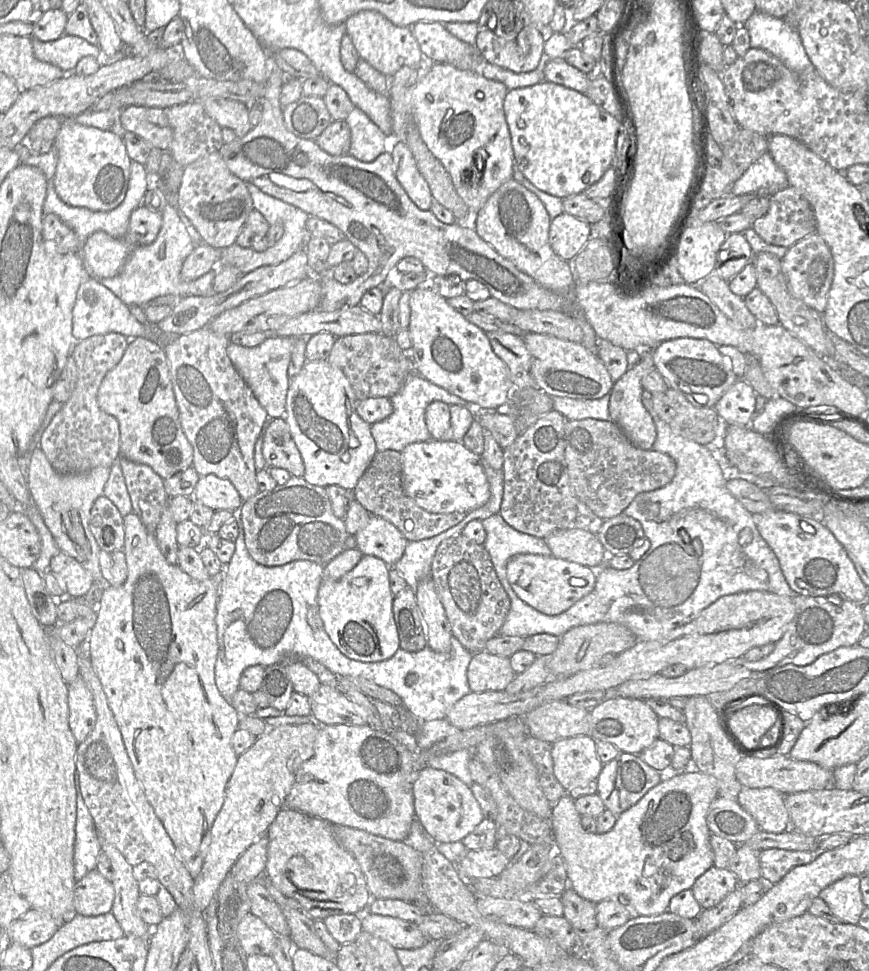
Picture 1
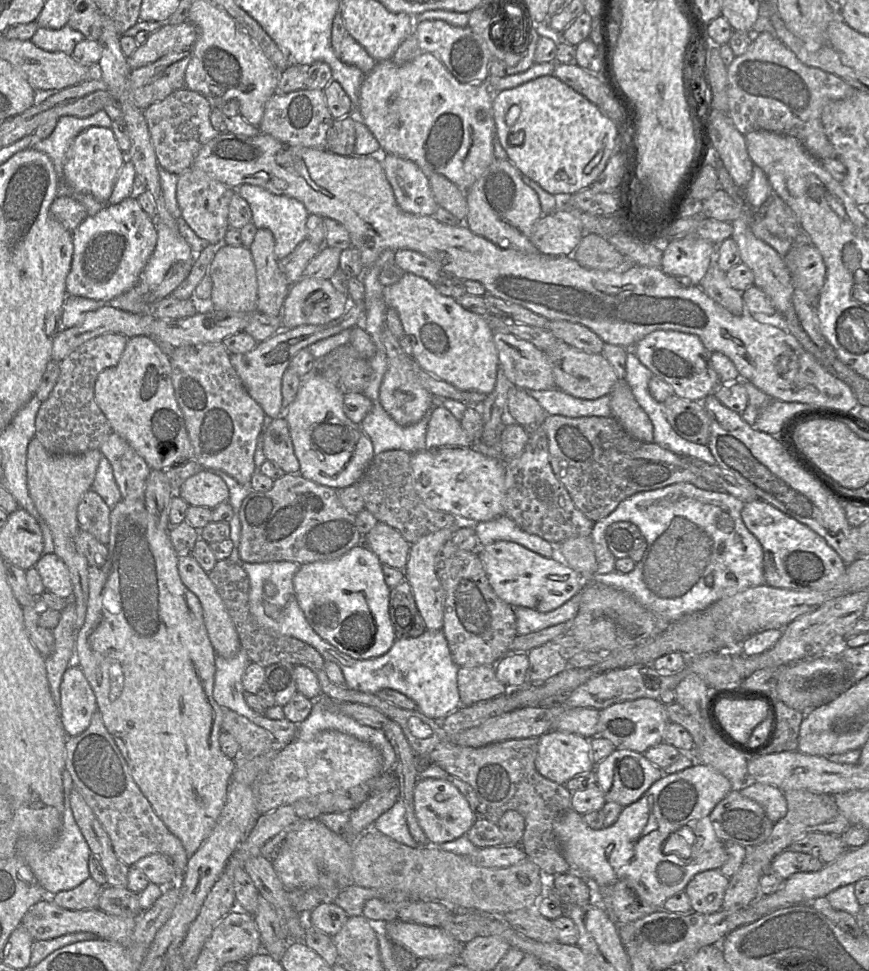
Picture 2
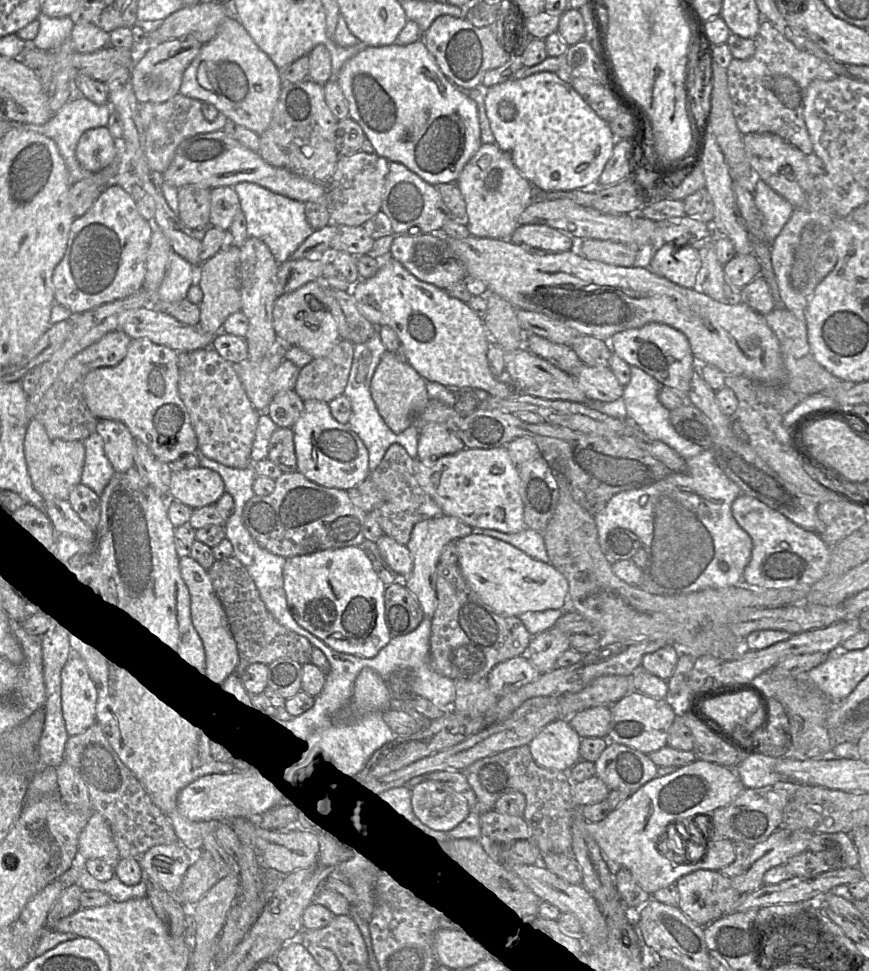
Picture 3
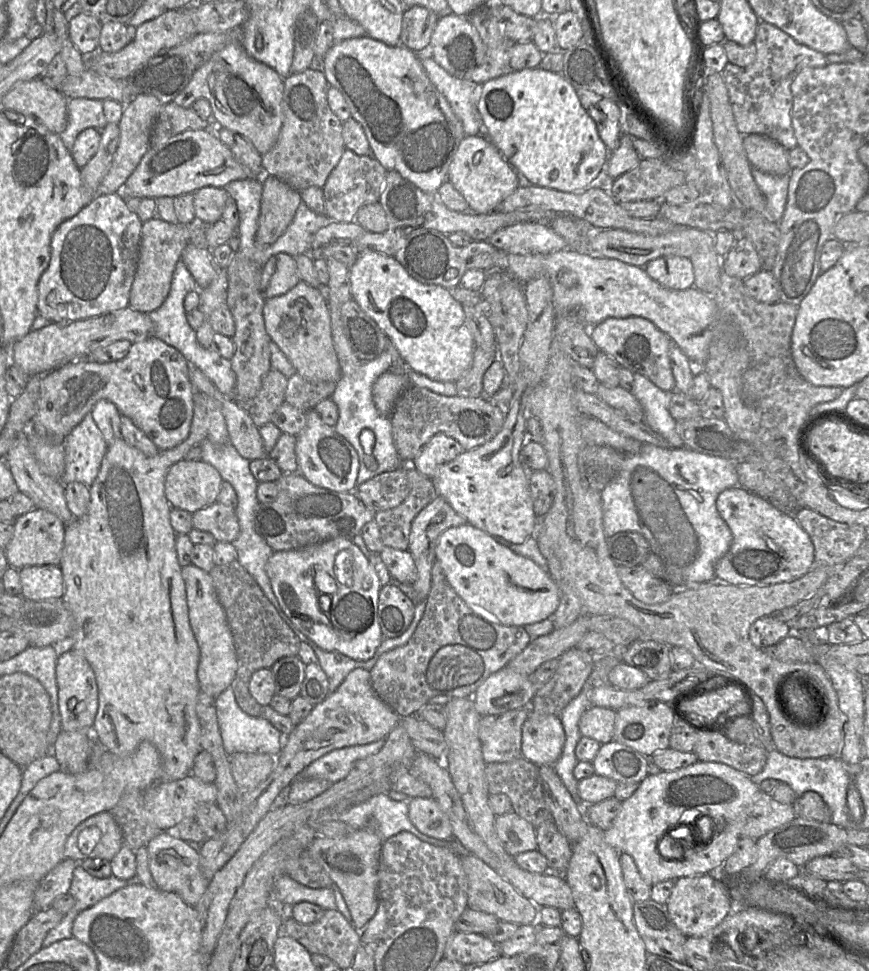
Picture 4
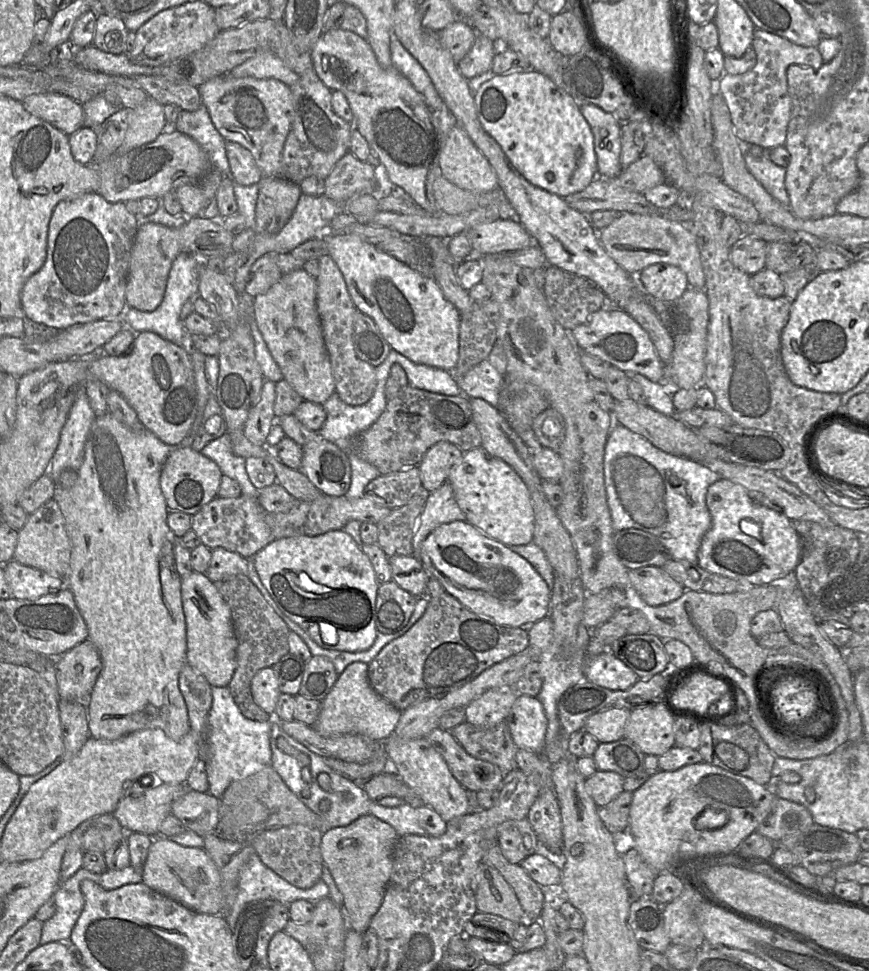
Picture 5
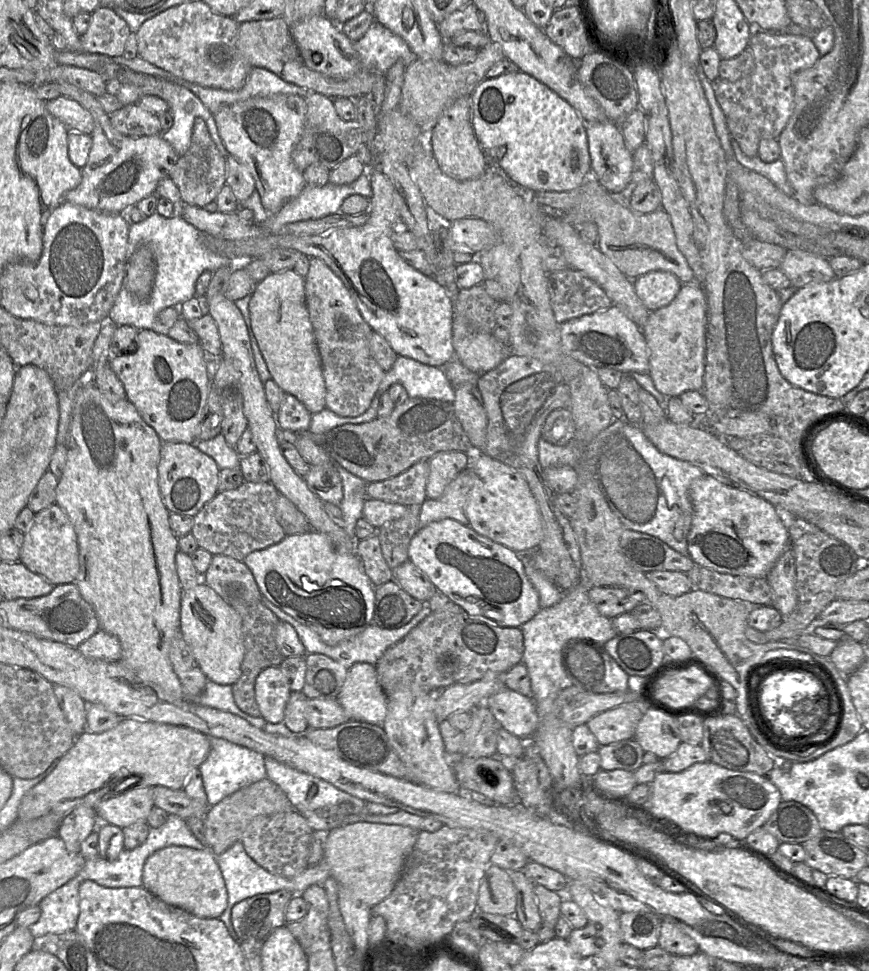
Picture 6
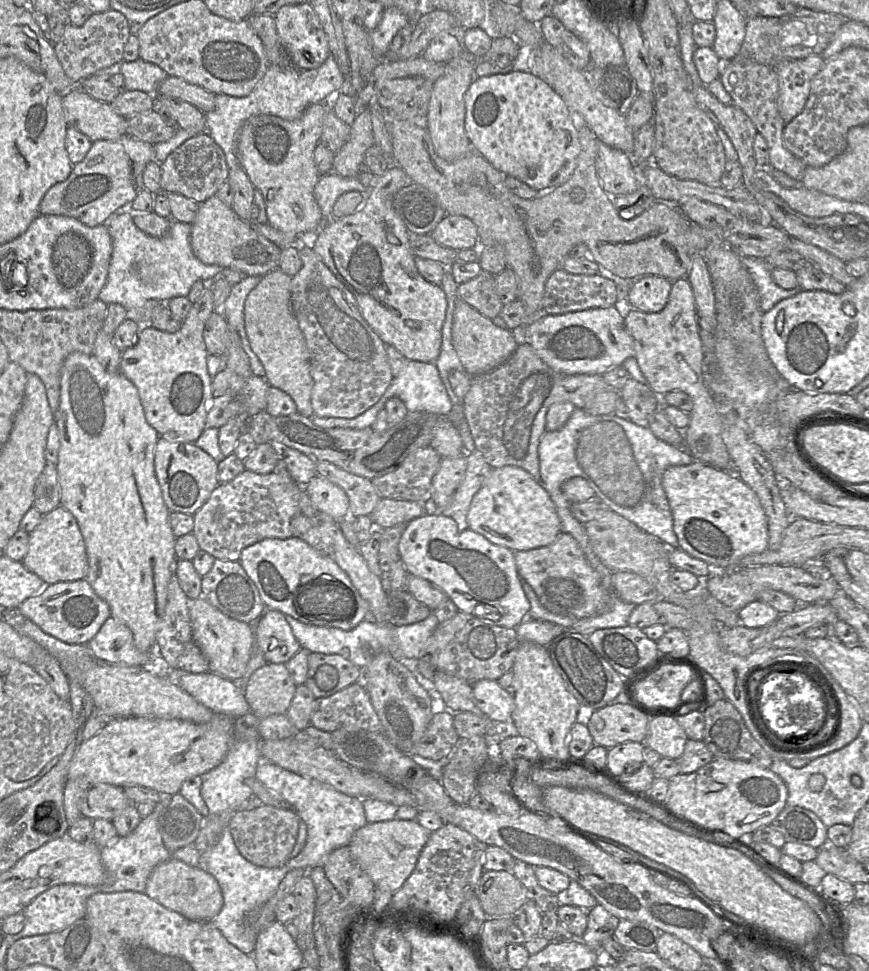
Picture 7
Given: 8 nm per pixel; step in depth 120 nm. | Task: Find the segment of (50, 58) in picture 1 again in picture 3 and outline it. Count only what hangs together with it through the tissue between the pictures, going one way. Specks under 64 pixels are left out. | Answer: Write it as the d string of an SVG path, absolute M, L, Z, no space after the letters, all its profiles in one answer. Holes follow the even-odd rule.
M42 12L37 18L39 30L37 36L29 44L43 51L54 51L71 38L71 32L74 26L71 18L49 17Z

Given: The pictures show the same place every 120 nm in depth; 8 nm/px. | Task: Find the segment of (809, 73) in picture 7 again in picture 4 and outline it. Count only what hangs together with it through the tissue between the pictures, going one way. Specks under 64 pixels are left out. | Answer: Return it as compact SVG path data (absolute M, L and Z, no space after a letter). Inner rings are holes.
M760 21L758 24L753 44L756 46L757 55L751 65L740 67L728 63L721 71L721 76L728 89L737 128L743 136L749 134L765 135L776 140L788 150L794 149L798 147L798 142L791 118L793 106L791 84L804 68L822 68L830 63L827 62L826 55L798 43L780 28L764 21Z

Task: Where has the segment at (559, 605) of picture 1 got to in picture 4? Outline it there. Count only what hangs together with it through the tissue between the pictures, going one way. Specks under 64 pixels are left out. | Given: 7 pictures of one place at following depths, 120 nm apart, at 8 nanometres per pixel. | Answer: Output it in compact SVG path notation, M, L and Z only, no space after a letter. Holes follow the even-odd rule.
M468 522L460 526L451 527L440 535L436 546L436 561L439 562L441 568L443 569L446 581L467 604L484 609L487 613L490 614L491 617L493 617L493 619L501 624L508 626L526 626L528 624L536 623L547 618L552 618L559 605L559 589L549 572L545 572L530 558L519 555L505 545L498 543L493 536L479 528L474 527Z

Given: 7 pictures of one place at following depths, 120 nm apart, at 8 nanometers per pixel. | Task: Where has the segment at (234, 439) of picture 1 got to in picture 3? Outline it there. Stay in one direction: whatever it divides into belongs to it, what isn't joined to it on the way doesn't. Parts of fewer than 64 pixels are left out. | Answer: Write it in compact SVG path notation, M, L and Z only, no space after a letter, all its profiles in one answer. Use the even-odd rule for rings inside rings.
M212 347L202 348L192 352L188 352L188 355L189 355L189 363L186 366L179 369L178 392L181 400L183 401L188 411L192 427L195 431L195 434L198 440L197 453L201 453L211 460L214 460L220 464L223 464L225 466L232 467L232 468L245 468L250 463L256 463L256 462L251 462L251 451L252 451L252 446L256 435L258 420L261 413L254 407L251 400L247 396L245 389L241 384L237 373L234 370L234 367L233 367L234 363L231 363L228 360L221 357L219 353Z

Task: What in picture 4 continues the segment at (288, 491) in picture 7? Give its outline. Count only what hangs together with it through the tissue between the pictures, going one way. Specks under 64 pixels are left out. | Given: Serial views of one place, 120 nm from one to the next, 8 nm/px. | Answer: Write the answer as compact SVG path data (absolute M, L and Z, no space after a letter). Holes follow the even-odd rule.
M215 502L192 514L193 528L209 532L216 542L231 543L239 534L239 523L234 508Z

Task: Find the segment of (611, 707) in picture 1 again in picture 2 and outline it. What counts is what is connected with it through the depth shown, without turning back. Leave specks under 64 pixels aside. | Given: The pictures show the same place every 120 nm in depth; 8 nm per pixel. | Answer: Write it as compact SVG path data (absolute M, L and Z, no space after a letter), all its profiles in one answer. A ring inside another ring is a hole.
M639 698L610 705L599 710L598 735L609 740L616 748L644 753L664 740L670 721L665 705L659 699Z

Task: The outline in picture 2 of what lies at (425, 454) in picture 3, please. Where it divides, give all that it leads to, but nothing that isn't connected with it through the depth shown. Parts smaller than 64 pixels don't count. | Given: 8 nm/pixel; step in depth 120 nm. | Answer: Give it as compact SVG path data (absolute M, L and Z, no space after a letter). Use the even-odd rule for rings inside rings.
M444 406L434 408L426 433L426 450L436 450L443 447L470 447L470 440L461 423Z

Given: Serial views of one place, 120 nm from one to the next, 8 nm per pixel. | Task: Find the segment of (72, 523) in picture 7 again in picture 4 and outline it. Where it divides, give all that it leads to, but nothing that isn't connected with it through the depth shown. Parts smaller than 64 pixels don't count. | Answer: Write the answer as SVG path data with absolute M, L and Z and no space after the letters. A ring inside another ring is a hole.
M33 508L17 517L13 524L13 536L4 551L10 567L60 565L66 525L56 515L42 508Z

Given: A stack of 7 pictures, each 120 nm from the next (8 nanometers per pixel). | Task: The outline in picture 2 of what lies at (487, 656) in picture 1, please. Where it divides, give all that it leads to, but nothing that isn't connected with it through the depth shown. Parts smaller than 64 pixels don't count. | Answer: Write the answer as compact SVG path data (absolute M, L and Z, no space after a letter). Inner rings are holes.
M481 665L473 668L460 667L457 686L461 706L468 706L495 698L506 693L509 688L498 680L495 665Z

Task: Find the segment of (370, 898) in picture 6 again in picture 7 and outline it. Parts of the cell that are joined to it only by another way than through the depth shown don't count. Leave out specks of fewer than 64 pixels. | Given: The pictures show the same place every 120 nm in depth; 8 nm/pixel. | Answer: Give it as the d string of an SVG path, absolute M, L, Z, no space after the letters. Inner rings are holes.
M390 820L367 823L358 829L348 846L359 866L369 875L375 888L395 893L414 871L431 831L416 820Z

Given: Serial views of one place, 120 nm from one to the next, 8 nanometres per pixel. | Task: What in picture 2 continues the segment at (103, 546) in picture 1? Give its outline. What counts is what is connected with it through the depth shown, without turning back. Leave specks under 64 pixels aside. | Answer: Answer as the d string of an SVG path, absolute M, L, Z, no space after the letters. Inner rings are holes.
M88 490L77 508L77 519L82 530L91 533L99 542L107 544L110 530L111 508L101 496Z

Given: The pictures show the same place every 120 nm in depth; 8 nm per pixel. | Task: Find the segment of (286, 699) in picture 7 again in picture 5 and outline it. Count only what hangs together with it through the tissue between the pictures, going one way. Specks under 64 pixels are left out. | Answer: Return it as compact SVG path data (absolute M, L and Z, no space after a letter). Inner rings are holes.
M272 667L260 669L252 678L251 691L256 704L274 717L280 694L278 677Z

